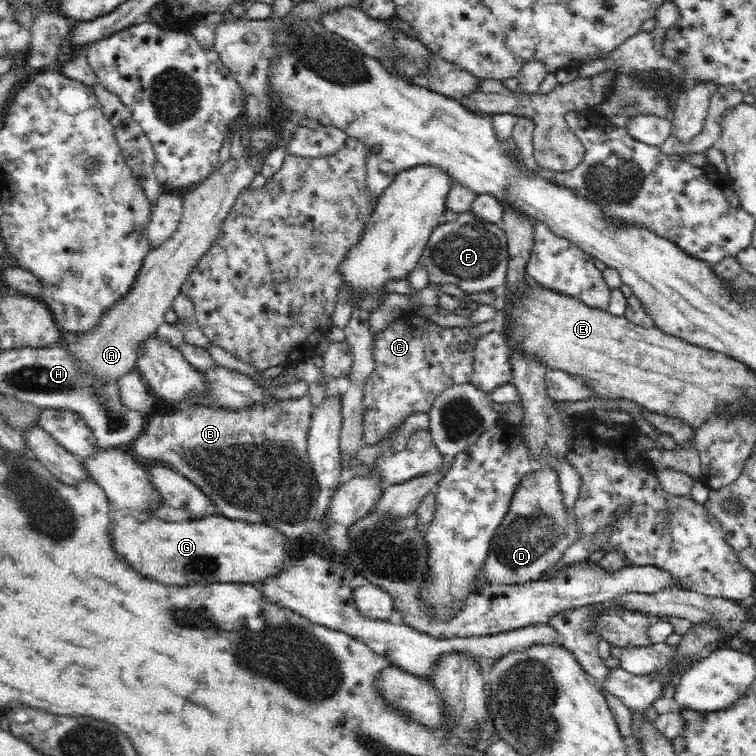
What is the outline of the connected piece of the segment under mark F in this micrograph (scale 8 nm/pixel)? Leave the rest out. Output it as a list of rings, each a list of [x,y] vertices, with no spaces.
[[[462,210],[454,221],[439,224],[431,234],[424,249],[422,263],[425,264],[429,275],[429,284],[443,283],[457,284],[465,293],[475,293],[493,290],[496,286],[507,284],[507,269],[509,268],[509,254],[504,231],[493,222],[484,220],[477,212]]]

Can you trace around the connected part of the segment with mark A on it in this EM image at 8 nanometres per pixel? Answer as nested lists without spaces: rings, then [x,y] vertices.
[[[251,140],[250,146],[243,148],[240,155],[231,154],[230,159],[226,160],[226,163],[223,164],[220,170],[212,173],[205,182],[202,182],[195,190],[192,190],[183,198],[182,216],[178,228],[166,242],[153,247],[147,254],[144,266],[142,266],[142,270],[140,270],[140,274],[138,274],[134,288],[129,296],[123,298],[123,301],[120,301],[119,305],[116,305],[111,310],[111,313],[108,313],[103,318],[103,323],[95,331],[92,331],[85,337],[77,338],[75,343],[68,346],[72,354],[75,354],[83,362],[87,362],[102,378],[106,380],[108,378],[119,378],[133,370],[136,365],[134,348],[144,338],[154,334],[156,328],[165,321],[165,314],[168,312],[170,305],[173,304],[173,300],[178,296],[178,292],[182,289],[184,280],[200,263],[200,260],[206,256],[205,254],[211,249],[211,246],[219,239],[223,229],[222,225],[232,207],[236,204],[240,194],[243,194],[244,190],[250,188],[254,176],[258,174],[254,163],[262,161],[259,159],[258,152],[259,150],[254,147],[254,142]]]

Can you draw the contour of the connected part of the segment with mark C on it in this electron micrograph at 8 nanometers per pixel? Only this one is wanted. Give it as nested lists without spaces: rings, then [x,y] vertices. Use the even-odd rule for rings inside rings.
[[[405,312],[400,320],[388,324],[384,330],[376,332],[376,348],[374,348],[374,370],[368,379],[364,404],[366,405],[365,442],[376,445],[376,442],[395,432],[405,420],[416,412],[428,413],[438,392],[446,386],[468,382],[472,376],[472,349],[460,351],[458,345],[468,338],[468,328],[442,327],[430,320],[425,320],[416,312]]]

